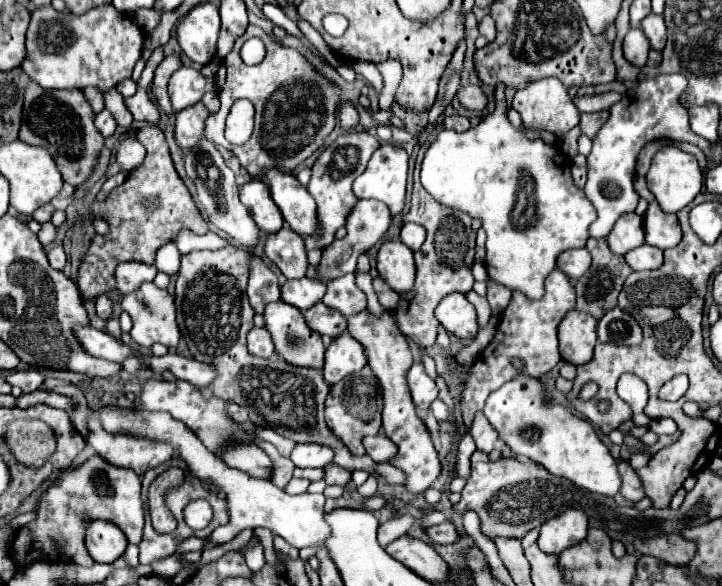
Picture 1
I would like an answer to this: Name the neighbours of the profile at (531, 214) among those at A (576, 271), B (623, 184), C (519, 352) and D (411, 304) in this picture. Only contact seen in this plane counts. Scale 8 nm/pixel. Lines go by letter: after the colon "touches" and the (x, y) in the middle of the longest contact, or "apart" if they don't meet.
A: touches (566, 250)
B: touches (595, 210)
C: touches (544, 288)
D: touches (444, 204)

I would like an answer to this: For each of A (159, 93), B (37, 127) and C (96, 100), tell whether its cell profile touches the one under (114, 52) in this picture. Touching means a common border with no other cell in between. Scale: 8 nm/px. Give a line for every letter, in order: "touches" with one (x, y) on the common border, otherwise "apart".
A: apart
B: touches (54, 88)
C: touches (94, 87)

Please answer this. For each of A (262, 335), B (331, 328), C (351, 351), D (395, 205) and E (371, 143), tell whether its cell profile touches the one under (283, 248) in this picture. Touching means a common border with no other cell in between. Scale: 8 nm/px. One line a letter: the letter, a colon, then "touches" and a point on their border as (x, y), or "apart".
A: apart
B: apart
C: apart
D: apart
E: touches (303, 245)

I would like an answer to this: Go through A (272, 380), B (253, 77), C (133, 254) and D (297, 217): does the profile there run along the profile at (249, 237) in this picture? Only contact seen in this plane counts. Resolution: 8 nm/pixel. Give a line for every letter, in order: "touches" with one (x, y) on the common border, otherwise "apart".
A: touches (242, 249)
B: touches (210, 141)
C: touches (202, 212)
D: apart

